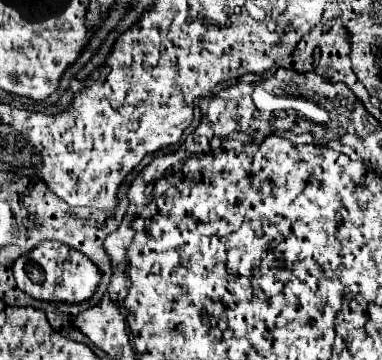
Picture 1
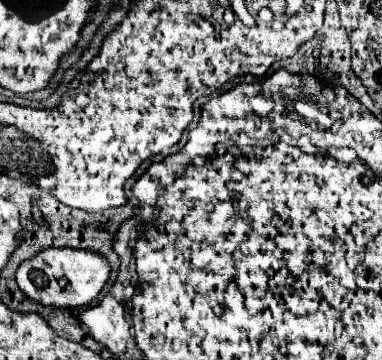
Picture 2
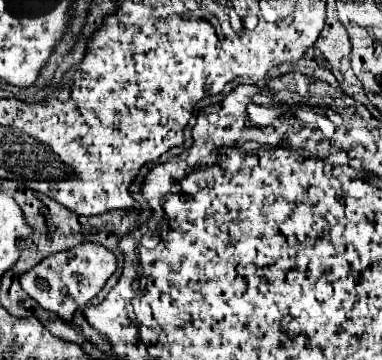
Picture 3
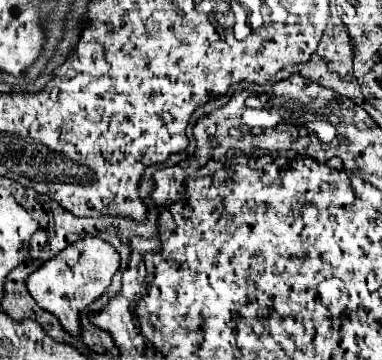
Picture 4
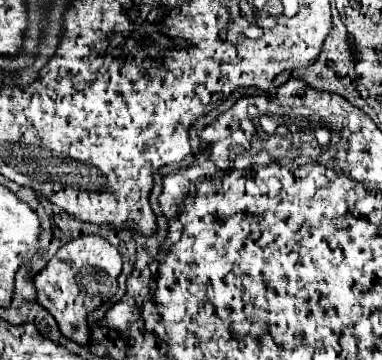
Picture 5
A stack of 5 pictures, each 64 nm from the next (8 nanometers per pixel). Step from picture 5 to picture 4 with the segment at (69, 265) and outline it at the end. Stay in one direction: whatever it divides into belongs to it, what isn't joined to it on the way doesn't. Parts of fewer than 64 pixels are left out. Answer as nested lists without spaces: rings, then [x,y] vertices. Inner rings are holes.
[[[84,238],[76,244],[70,244],[58,256],[40,266],[34,274],[30,274],[26,286],[38,306],[52,312],[60,320],[66,334],[82,338],[82,310],[86,310],[96,298],[100,298],[108,290],[108,286],[112,284],[112,276],[118,272],[118,268],[120,256],[108,242],[100,238]]]

